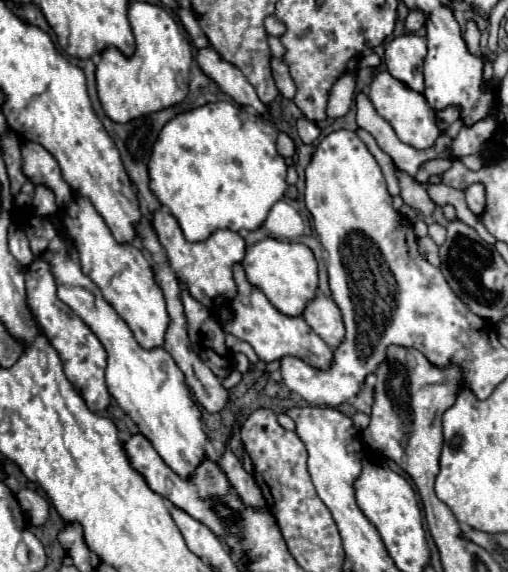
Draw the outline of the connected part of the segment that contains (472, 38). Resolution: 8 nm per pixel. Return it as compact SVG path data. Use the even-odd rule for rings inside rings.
M473 21L467 23L467 33L465 33L465 43L467 43L467 49L471 55L481 55L481 47L479 47L479 29Z

